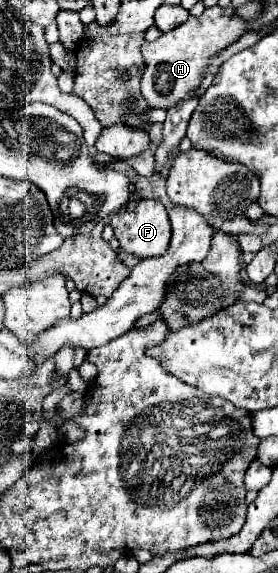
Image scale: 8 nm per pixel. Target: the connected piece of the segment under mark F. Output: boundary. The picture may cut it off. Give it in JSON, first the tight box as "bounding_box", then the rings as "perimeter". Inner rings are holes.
{"bounding_box":[111,199,171,259],"perimeter":[[[141,199],[133,213],[115,213],[111,219],[111,227],[115,231],[115,239],[121,243],[121,249],[139,259],[161,257],[171,243],[171,223],[167,217],[167,209],[157,199]]]}

